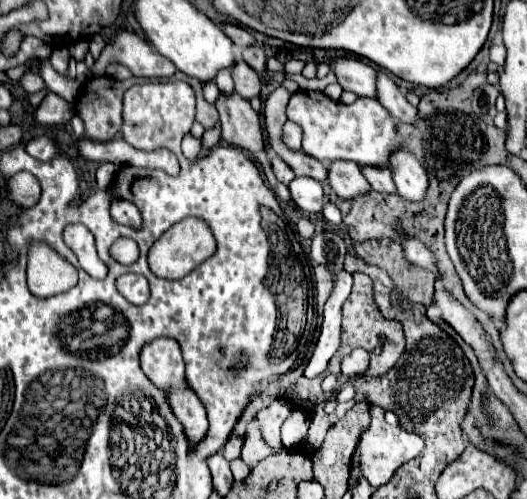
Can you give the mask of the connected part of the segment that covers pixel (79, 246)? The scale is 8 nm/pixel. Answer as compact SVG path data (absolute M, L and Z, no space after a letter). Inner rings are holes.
M70 224L64 229L63 237L66 245L78 255L80 267L88 275L96 279L104 279L108 275L108 267L98 259L94 236L86 226Z

